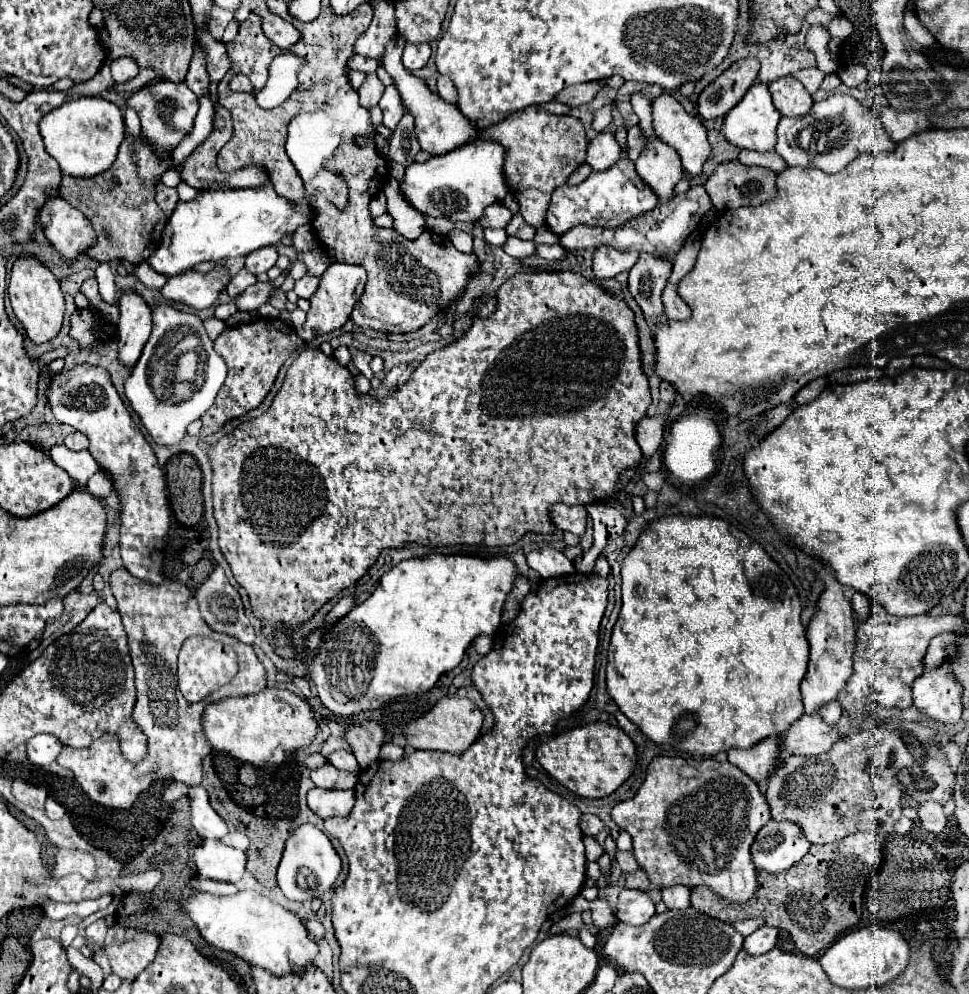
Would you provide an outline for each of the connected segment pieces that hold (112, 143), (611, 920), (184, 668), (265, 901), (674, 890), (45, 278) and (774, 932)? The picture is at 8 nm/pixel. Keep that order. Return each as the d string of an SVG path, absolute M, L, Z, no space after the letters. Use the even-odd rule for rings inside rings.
M78 97L50 111L40 121L40 135L46 151L58 161L62 173L72 177L94 177L110 169L118 147L126 137L120 109L102 97Z
M604 899L590 901L590 911L592 911L592 923L598 929L606 929L606 927L612 927L616 923L616 917L612 913L612 907Z
M190 637L178 655L178 687L186 701L198 703L206 699L210 693L220 689L222 685L230 683L230 679L236 675L238 663L236 653L224 643L218 643L214 639L202 639L202 637ZM218 669L218 671L216 671Z
M240 891L232 897L196 893L184 901L184 909L210 945L232 951L252 967L270 971L270 975L300 975L306 967L314 965L318 955L318 945L310 937L304 921L256 891Z
M674 885L662 889L662 901L668 909L686 909L690 905L690 889L684 885Z
M20 255L12 265L10 279L8 279L8 297L14 315L24 325L28 339L32 343L46 343L56 337L62 327L64 315L64 295L60 291L60 281L54 273L34 255Z
M764 925L764 927L756 929L752 935L748 935L744 939L744 949L750 955L758 957L758 955L774 949L776 947L776 941L778 941L778 929L770 927L770 925Z

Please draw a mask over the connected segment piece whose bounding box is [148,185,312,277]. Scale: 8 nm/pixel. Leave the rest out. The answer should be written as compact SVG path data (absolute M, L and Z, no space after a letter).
M272 185L258 189L202 191L192 201L178 201L162 231L162 243L148 263L158 273L174 277L204 261L222 261L228 257L248 255L266 245L278 245L284 235L292 235L300 225L310 221L310 205L296 205L276 195Z

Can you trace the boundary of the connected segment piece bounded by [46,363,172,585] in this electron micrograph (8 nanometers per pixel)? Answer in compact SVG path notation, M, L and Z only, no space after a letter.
M88 363L78 365L70 373L54 377L54 383L48 387L46 395L52 413L60 423L72 425L76 431L88 435L90 455L112 479L114 491L120 499L120 555L124 567L140 581L154 585L164 583L164 545L172 525L164 471L114 389L108 371Z

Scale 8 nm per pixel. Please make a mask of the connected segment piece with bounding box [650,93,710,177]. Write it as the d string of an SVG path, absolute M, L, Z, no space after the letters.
M662 93L658 97L654 97L650 101L650 107L652 107L652 117L654 117L654 131L656 135L672 145L680 157L682 157L682 165L684 165L684 171L690 173L692 177L700 175L702 173L702 165L704 161L708 159L710 155L710 145L708 145L708 139L706 139L706 129L702 125L702 121L698 117L692 117L686 113L686 109L668 93Z

